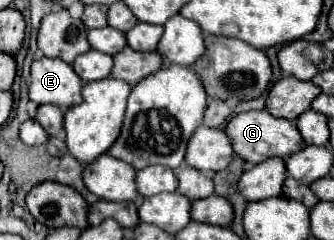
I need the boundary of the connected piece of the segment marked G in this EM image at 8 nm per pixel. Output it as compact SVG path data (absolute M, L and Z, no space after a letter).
M260 110L260 112L242 112L242 114L236 114L228 126L226 126L226 134L232 142L232 148L234 148L234 154L240 156L244 162L250 162L250 164L260 164L264 162L266 158L288 158L290 154L294 152L300 152L306 144L296 128L294 122L290 120L284 120L284 118L274 118L272 114Z

